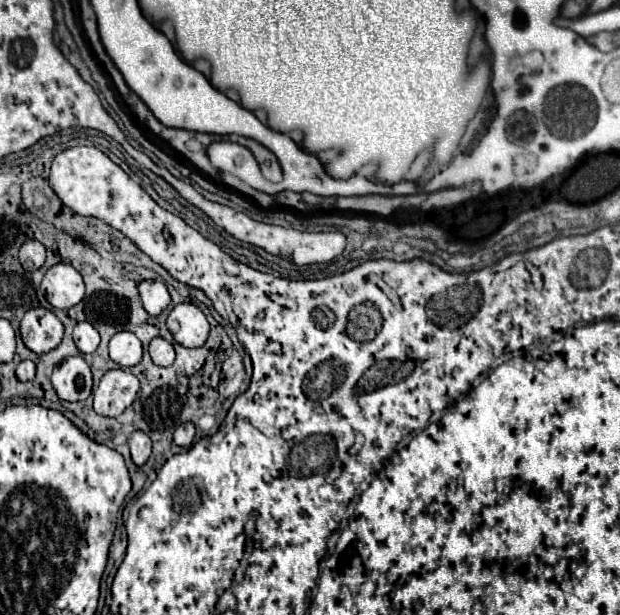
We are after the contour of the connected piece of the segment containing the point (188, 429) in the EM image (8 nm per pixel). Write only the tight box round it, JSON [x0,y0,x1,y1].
[173,423,195,447]

